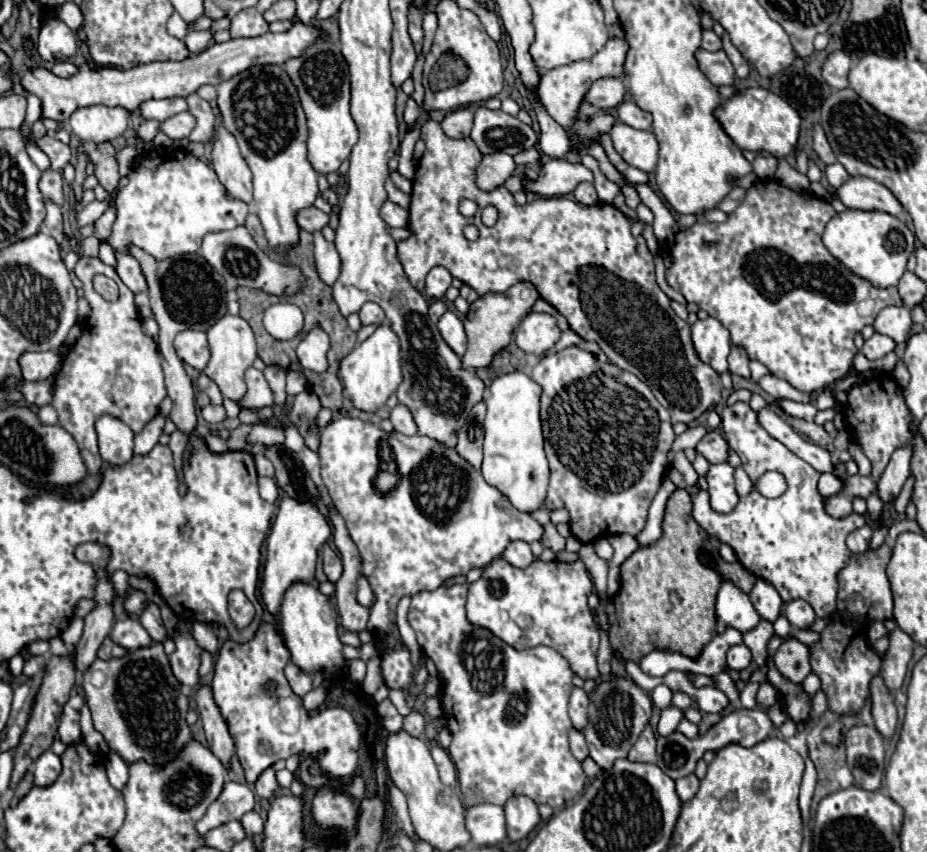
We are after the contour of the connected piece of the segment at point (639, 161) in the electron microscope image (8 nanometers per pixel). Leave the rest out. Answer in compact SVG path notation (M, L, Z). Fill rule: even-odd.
M616 122L610 130L612 144L616 152L634 168L652 172L658 160L658 142L652 132L630 128L622 122Z

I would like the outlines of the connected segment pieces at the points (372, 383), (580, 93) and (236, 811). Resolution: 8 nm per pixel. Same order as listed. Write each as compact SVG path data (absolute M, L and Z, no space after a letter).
M390 322L380 324L368 340L364 340L362 344L356 344L356 348L342 360L340 380L342 380L344 388L350 392L356 408L360 408L364 412L374 412L386 404L388 396L394 394L394 390L402 382L400 342L398 342L398 336L394 334L394 330L390 328Z
M608 40L606 46L596 56L592 56L588 60L578 60L578 62L572 62L568 66L560 66L560 68L544 72L546 76L542 76L542 82L538 86L540 102L546 108L546 112L568 134L572 134L572 130L574 130L576 116L578 116L578 106L582 104L584 94L590 90L590 84L594 80L600 80L600 78L608 78L608 76L618 76L620 78L622 76L622 64L624 64L624 58L626 58L626 50L628 50L628 44L624 40Z
M226 782L220 798L210 804L204 818L196 824L196 832L206 836L212 828L218 828L230 820L240 820L246 812L250 812L256 804L256 794L248 784Z

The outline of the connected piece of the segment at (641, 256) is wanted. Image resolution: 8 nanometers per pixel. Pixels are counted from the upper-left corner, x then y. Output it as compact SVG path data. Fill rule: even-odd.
M426 120L426 122L422 124L422 140L424 140L424 144L426 144L426 150L424 150L424 154L422 154L422 158L418 160L418 166L416 166L416 174L414 174L414 180L412 180L412 202L410 202L410 208L408 208L408 230L410 230L410 236L408 236L406 240L400 240L400 242L398 242L398 260L400 260L400 264L404 266L404 272L406 272L406 276L408 276L408 280L412 282L414 288L418 288L418 290L424 288L424 278L426 278L426 274L428 274L434 266L444 266L454 278L458 278L460 282L464 282L464 284L468 284L472 290L476 290L478 296L486 296L486 294L490 294L490 292L506 292L506 290L508 290L512 284L516 284L518 280L528 280L528 282L532 282L532 284L538 288L540 296L542 296L546 302L550 302L550 304L568 320L570 328L572 328L578 336L582 336L584 340L596 342L596 344L600 346L600 350L608 356L608 360L610 360L612 364L616 364L618 368L622 368L622 370L626 370L626 372L636 374L636 376L654 392L656 400L670 412L672 424L676 424L676 422L690 424L690 422L694 422L698 416L702 416L706 410L714 408L714 406L720 402L722 384L720 384L718 372L712 370L710 364L698 360L698 354L694 352L694 344L692 344L692 340L690 340L690 326L688 326L684 320L680 320L680 318L676 316L676 312L674 312L672 306L670 306L670 298L662 292L662 288L660 288L658 282L656 282L656 274L654 274L654 256L652 256L650 248L646 246L644 236L632 236L632 232L630 232L630 226L632 226L632 224L630 224L630 220L628 220L618 208L614 208L612 204L582 206L582 204L578 204L578 202L574 202L574 200L570 200L570 198L536 198L534 202L528 202L526 206L518 206L518 204L514 202L514 196L512 196L504 186L500 186L500 188L496 188L496 190L492 190L492 192L482 192L482 190L476 188L476 184L474 184L474 170L476 170L476 166L480 164L482 154L478 152L476 144L474 144L470 138L452 140L452 138L448 138L448 136L442 132L442 128L440 128L438 122ZM460 198L468 198L468 200L474 200L474 202L478 204L478 212L476 212L472 218L464 218L464 216L458 212L458 202L460 202ZM488 204L496 206L498 212L500 212L500 218L498 218L496 226L492 226L492 228L488 228L488 226L484 226L484 224L480 222L480 212L482 212L482 208L488 206ZM466 224L474 224L474 226L478 228L480 236L478 236L476 242L470 242L470 240L464 238L462 228L464 228Z

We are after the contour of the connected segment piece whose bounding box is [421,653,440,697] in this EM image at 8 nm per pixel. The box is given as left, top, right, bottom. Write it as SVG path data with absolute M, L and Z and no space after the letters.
M424 653L421 654L426 658L426 668L429 671L429 678L422 693L428 697L436 697L440 691L440 682L437 677L436 666L434 662L428 658L428 656L426 656Z

